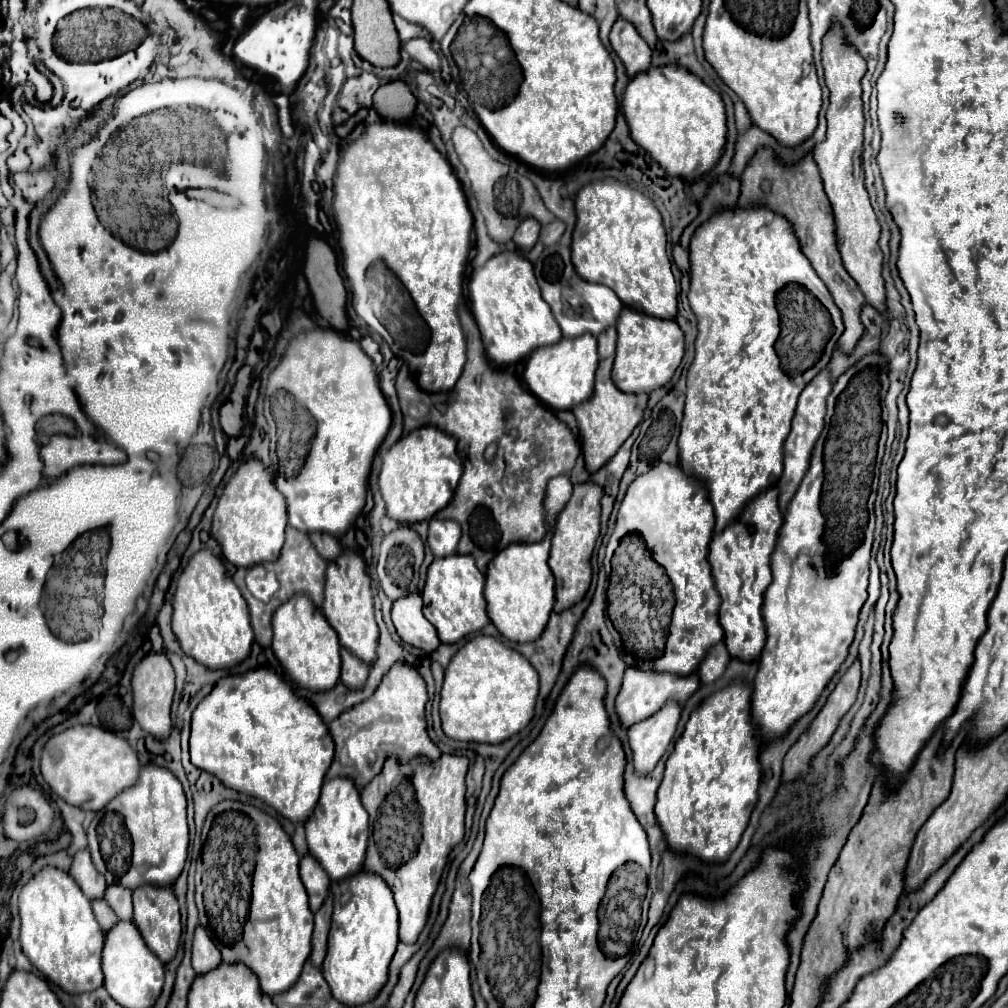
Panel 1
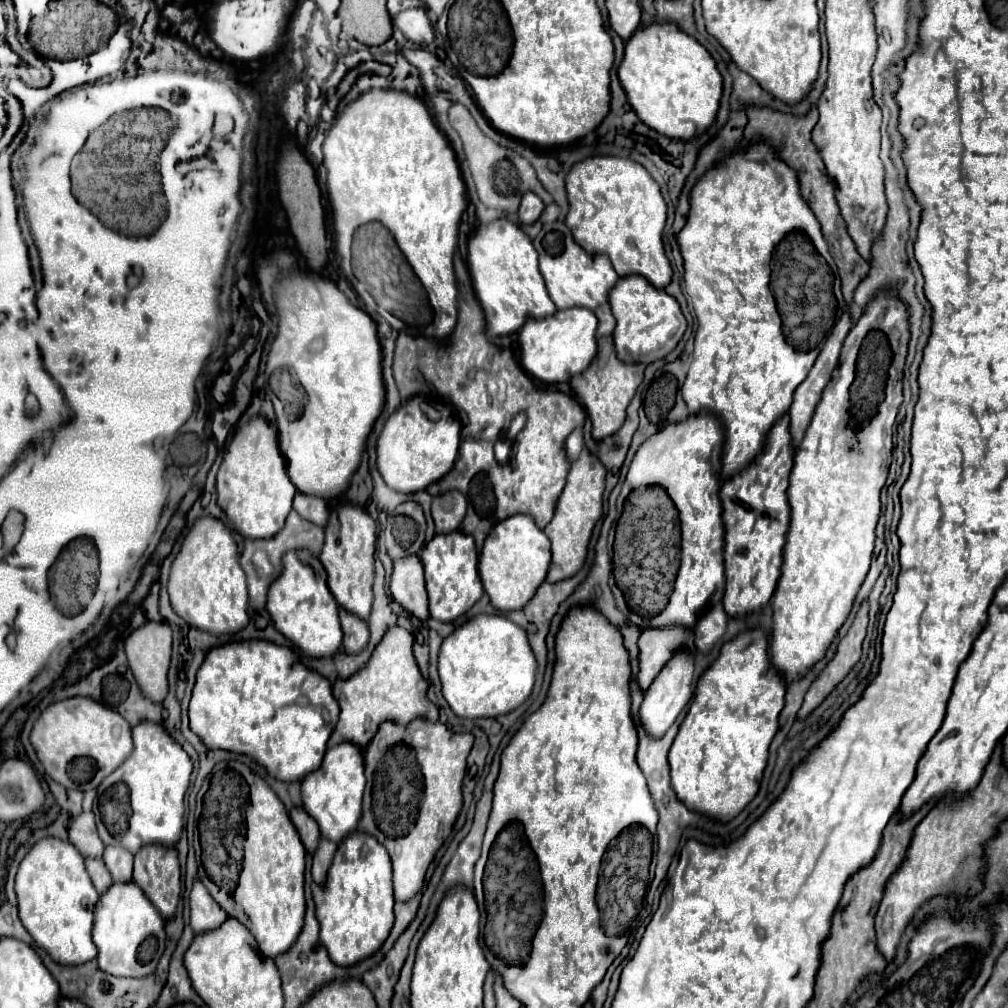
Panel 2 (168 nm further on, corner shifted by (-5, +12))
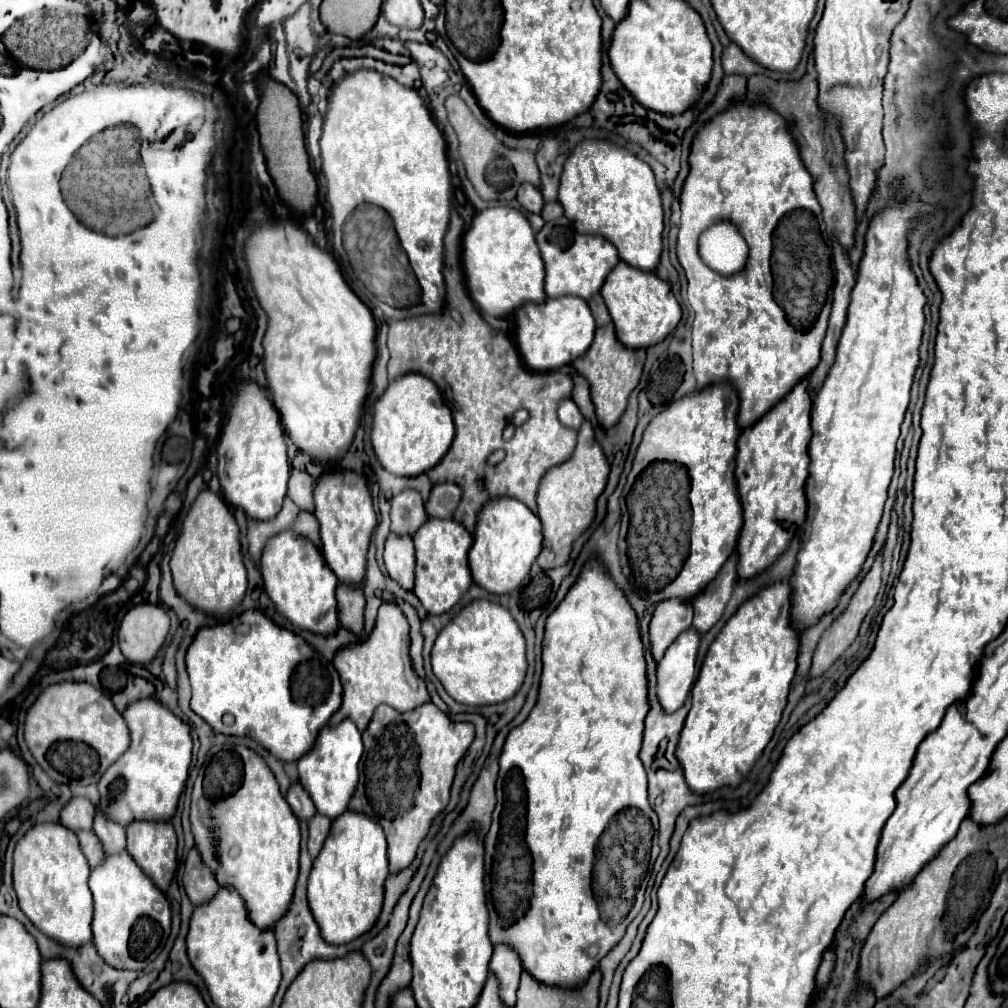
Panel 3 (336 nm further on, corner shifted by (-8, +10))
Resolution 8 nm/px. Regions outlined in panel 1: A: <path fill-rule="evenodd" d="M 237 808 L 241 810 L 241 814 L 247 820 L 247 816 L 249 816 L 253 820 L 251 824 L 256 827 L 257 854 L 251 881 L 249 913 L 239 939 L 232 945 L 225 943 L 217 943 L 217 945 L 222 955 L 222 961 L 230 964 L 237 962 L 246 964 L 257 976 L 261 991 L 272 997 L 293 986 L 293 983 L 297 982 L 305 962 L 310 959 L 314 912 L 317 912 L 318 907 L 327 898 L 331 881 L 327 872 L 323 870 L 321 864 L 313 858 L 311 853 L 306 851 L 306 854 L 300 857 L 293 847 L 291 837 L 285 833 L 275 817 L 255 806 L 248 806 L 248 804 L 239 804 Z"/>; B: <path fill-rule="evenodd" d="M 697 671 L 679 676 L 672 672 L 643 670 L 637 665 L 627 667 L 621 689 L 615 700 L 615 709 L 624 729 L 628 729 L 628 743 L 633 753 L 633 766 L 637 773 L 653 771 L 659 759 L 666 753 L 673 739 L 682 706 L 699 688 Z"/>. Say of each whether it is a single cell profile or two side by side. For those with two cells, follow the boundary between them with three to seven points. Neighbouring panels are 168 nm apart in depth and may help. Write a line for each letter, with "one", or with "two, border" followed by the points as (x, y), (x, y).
A: two, border (300, 857), (299, 876), (307, 894), (309, 908), (313, 912)
B: two, border (682, 705), (675, 699), (667, 699), (656, 711), (634, 723), (628, 729)

